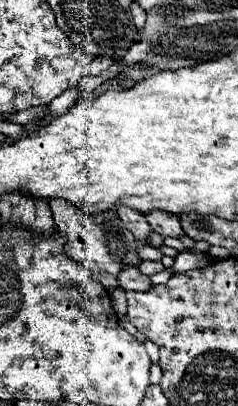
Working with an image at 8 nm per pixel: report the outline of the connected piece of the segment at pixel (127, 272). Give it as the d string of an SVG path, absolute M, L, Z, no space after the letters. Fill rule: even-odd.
M126 266L120 270L118 274L118 284L124 288L124 290L146 290L152 286L150 278L144 276L138 266Z

